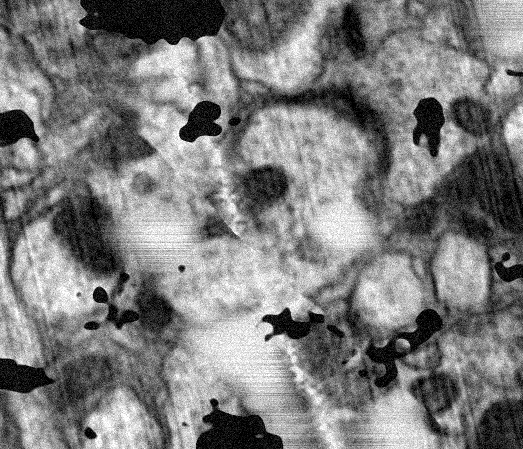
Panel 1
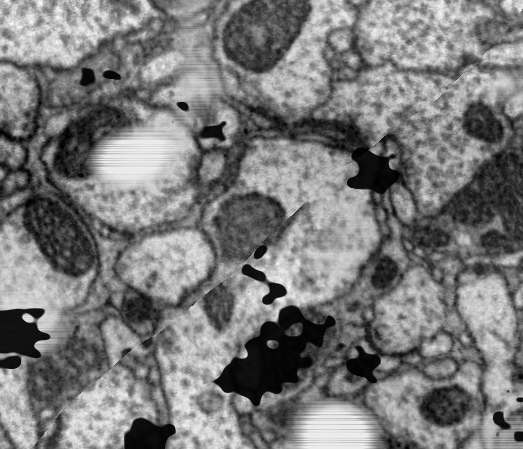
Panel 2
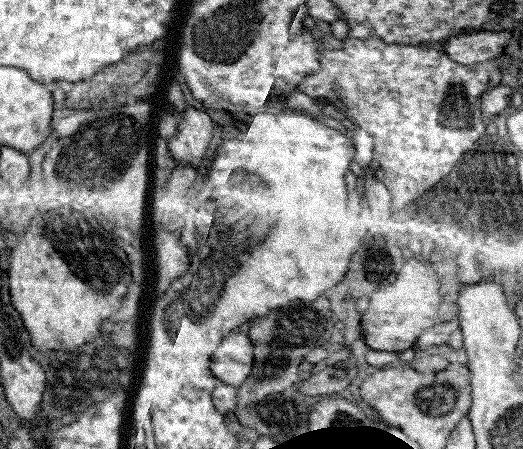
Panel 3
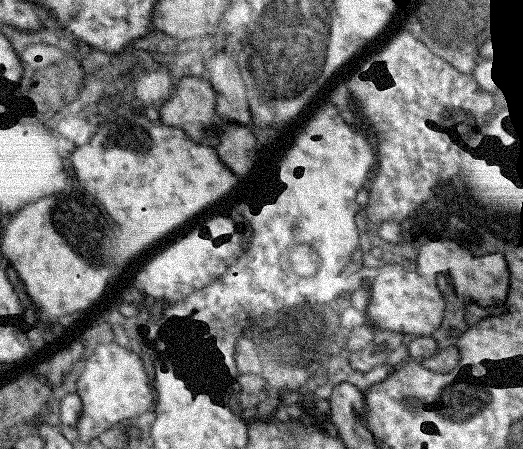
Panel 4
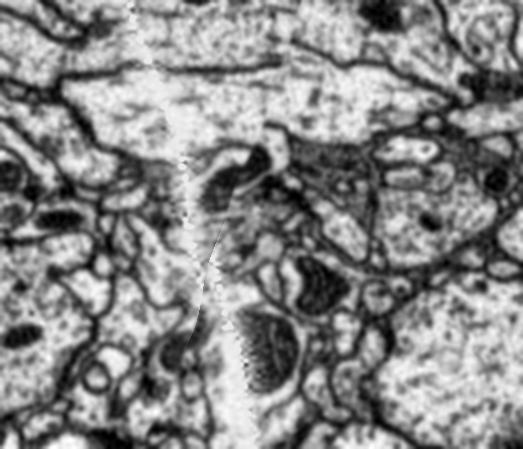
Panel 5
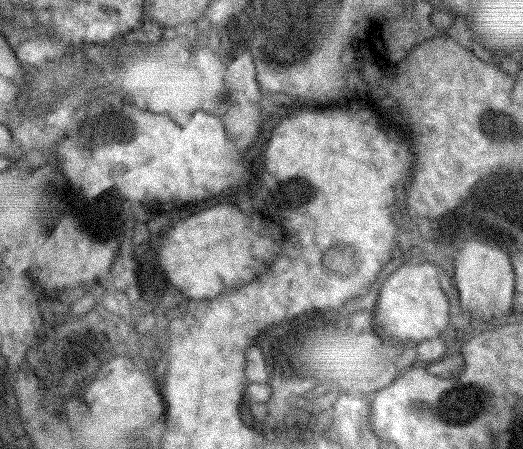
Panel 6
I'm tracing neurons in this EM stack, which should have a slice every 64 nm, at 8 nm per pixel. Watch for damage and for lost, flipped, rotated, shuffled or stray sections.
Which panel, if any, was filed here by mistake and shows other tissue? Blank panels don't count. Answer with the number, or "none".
5

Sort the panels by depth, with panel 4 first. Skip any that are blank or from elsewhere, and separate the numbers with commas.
4, 6, 1, 2, 3

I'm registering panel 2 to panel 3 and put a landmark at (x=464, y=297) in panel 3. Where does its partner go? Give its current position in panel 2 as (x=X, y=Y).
(x=469, y=303)

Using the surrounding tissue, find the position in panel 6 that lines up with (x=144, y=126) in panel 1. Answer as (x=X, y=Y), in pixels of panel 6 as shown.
(x=140, y=135)

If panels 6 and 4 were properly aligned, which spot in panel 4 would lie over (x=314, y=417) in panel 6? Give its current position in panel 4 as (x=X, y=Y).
(x=307, y=412)

